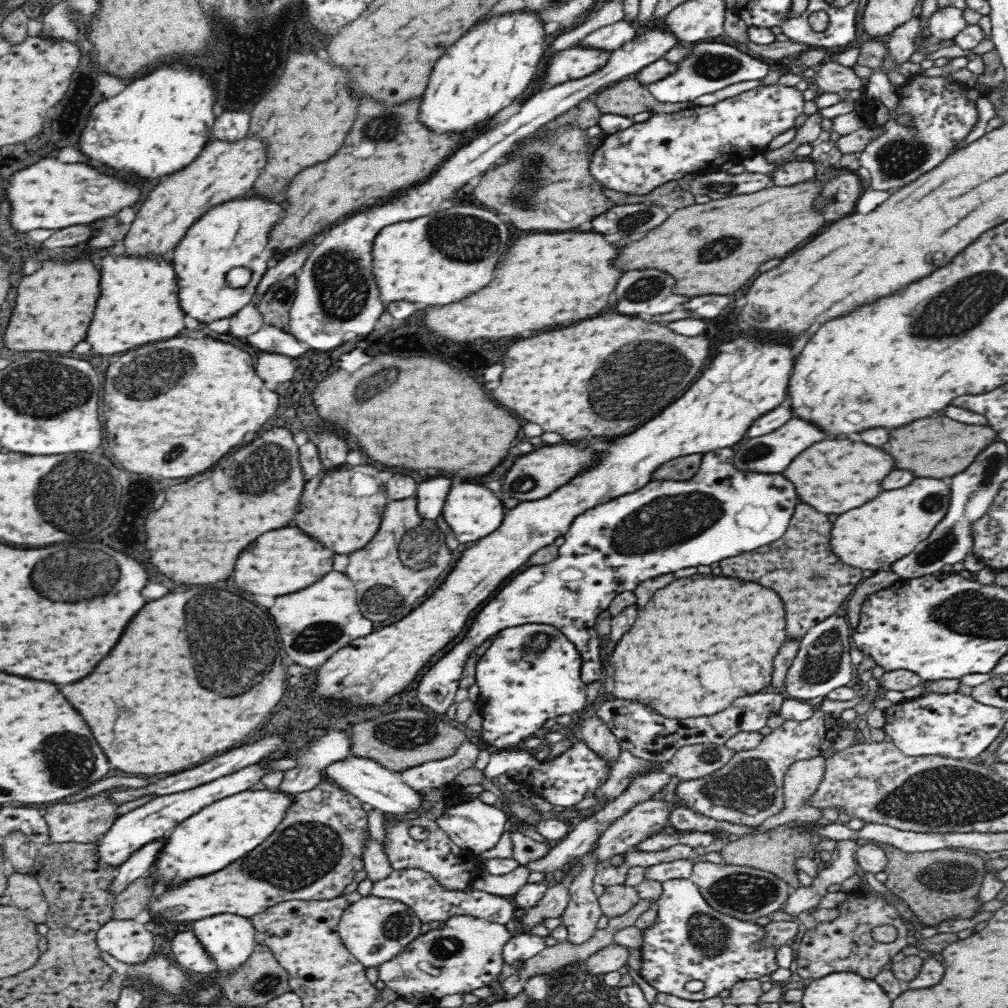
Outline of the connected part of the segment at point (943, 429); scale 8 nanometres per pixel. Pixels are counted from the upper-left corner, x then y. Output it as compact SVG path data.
M940 416L940 418L914 420L912 424L890 430L890 440L882 446L882 450L886 450L890 456L896 458L894 464L900 470L910 470L914 472L914 476L944 479L966 470L970 462L976 458L976 454L980 454L982 449L997 440L998 437L991 427L968 426L952 418Z

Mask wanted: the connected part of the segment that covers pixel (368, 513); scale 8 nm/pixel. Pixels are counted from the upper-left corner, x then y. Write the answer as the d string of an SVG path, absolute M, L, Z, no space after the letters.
M342 464L342 468L328 470L306 482L302 504L296 512L298 528L318 538L326 548L336 554L352 554L354 550L364 548L380 526L384 496L380 502L380 472L372 466L352 468L350 464Z

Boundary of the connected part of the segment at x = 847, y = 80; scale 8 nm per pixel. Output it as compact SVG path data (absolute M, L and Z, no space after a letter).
M837 62L824 63L816 70L815 89L821 93L832 92L842 95L864 96L866 84L854 73L852 66L842 66Z

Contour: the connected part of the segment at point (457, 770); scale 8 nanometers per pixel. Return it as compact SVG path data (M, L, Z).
M466 738L458 747L458 754L428 761L418 766L408 766L400 771L400 777L406 786L414 790L426 790L430 786L444 788L454 782L454 778L466 770L472 768L481 746Z

